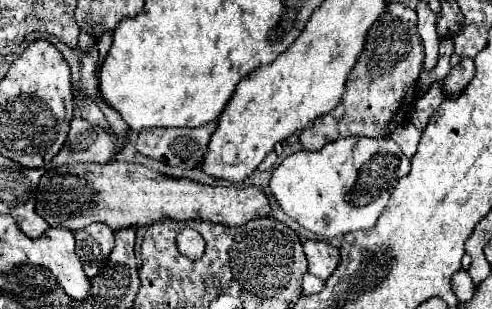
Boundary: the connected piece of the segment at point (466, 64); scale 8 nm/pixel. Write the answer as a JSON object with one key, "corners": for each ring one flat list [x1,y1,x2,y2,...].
{"corners":[[463,59,457,67,453,67,449,71,449,75,441,81,441,89,445,95,455,95,455,93,461,93,469,81,473,79,473,73,475,73,475,65,473,65,473,59]]}

